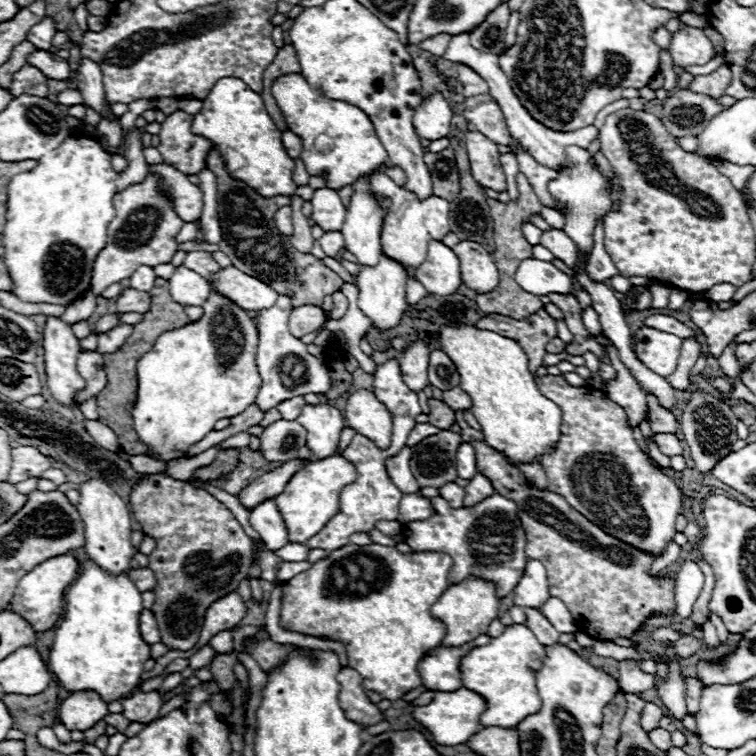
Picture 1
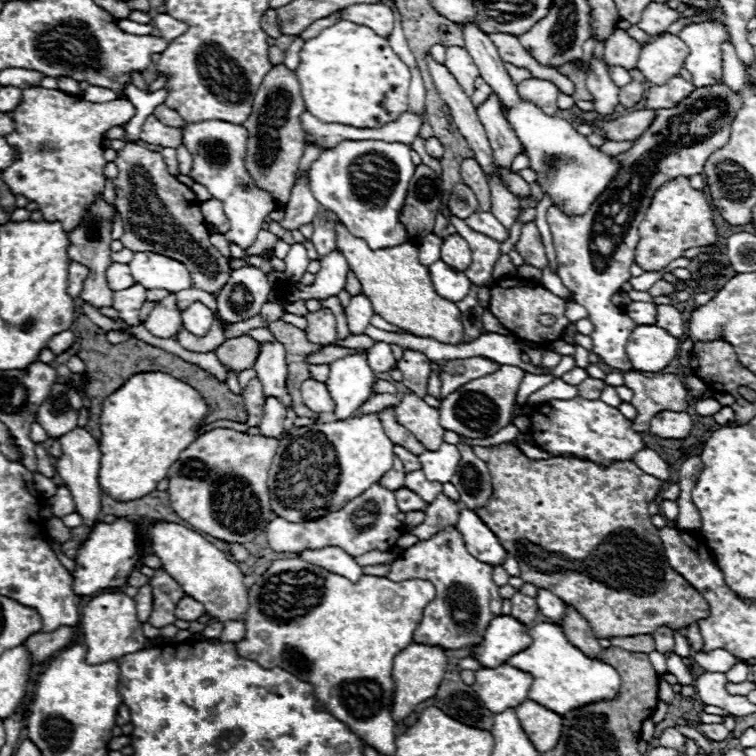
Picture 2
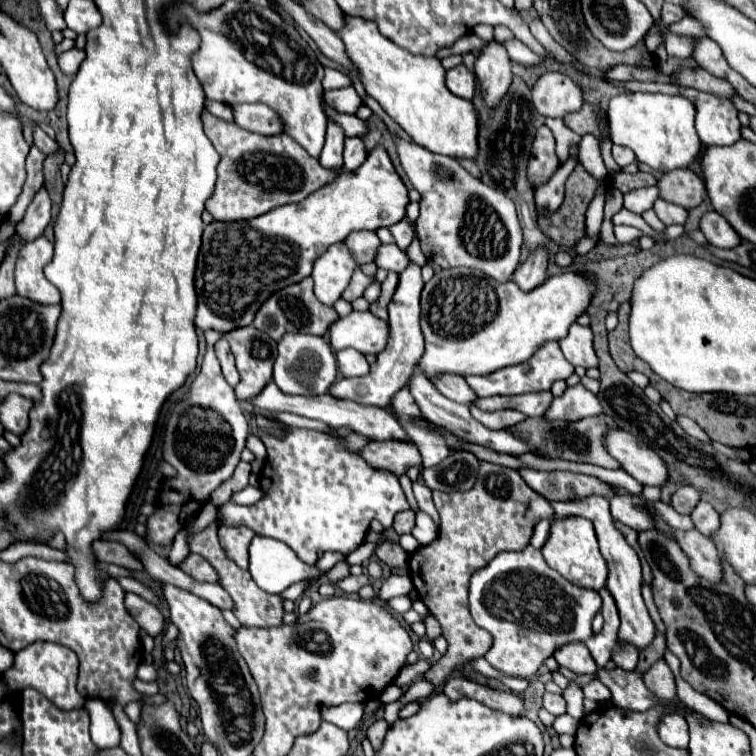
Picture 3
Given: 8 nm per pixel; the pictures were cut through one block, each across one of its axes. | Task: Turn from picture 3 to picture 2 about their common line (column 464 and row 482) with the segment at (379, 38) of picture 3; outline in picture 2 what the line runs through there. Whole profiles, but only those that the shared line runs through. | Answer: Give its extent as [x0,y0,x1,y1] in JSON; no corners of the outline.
[98,372,208,502]

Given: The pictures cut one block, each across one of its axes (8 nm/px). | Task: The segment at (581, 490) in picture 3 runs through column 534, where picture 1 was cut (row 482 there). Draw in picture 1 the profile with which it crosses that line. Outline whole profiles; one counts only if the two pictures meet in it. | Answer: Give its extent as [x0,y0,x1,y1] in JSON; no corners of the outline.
[464,472,494,508]

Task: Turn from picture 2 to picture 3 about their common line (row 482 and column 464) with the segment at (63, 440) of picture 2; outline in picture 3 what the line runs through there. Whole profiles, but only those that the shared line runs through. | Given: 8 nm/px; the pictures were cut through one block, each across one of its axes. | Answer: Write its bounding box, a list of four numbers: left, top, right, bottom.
[446,64,476,100]

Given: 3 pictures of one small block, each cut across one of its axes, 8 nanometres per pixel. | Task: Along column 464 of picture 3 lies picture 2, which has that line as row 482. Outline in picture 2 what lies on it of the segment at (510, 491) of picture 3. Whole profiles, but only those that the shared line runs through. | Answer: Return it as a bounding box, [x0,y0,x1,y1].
[472,442,710,638]

